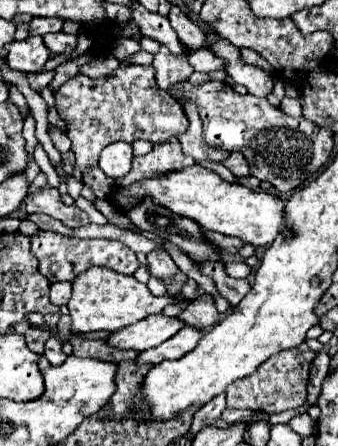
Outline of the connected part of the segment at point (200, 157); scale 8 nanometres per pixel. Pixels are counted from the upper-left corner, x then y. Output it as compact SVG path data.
M170 94L174 100L178 100L182 104L182 110L186 112L190 124L186 128L184 134L180 134L180 144L182 144L182 150L184 154L192 156L196 162L204 162L204 160L212 160L212 162L222 162L224 158L228 158L228 152L220 150L220 148L212 148L204 142L202 138L202 122L200 122L200 116L198 116L198 110L196 110L196 104L184 96L176 98L174 94Z

